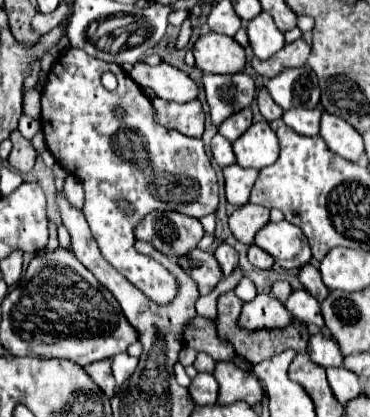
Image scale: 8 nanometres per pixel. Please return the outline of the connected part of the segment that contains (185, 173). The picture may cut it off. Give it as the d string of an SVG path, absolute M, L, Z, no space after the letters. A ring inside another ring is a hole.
M69 48L63 56L59 56L53 62L53 68L47 76L47 84L41 94L41 128L45 134L45 144L55 156L55 160L71 174L75 174L81 182L85 193L83 214L91 226L91 232L97 240L97 244L103 257L127 278L131 280L145 296L159 304L167 304L177 294L177 280L171 272L152 258L139 254L133 248L133 228L143 220L145 214L151 210L177 210L181 214L201 218L205 214L211 214L217 210L219 194L217 194L217 178L215 170L205 154L203 140L183 136L175 130L167 130L153 120L153 106L151 100L141 92L141 88L121 70L117 64L101 62L97 58L91 58L83 50ZM103 72L113 72L119 80L119 86L115 92L105 90L101 84ZM121 106L125 110L125 116L119 120L113 114L113 108ZM125 199L131 204L133 212L123 212L118 201Z

